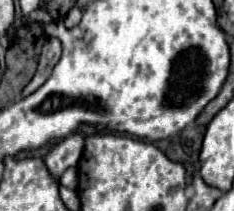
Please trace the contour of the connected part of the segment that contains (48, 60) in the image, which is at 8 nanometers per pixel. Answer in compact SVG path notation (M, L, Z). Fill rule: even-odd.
M49 38L49 40L45 42L45 46L43 46L37 72L35 72L33 80L27 84L27 88L23 90L21 96L29 96L31 92L35 92L35 90L51 76L51 70L53 70L53 66L59 62L59 58L61 58L61 42L59 42L59 38Z

